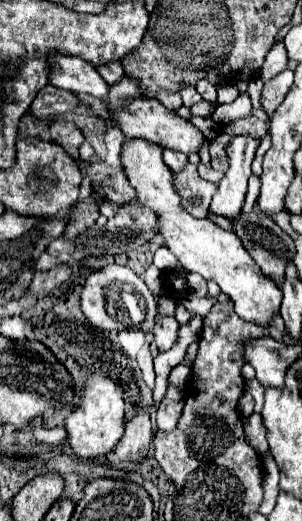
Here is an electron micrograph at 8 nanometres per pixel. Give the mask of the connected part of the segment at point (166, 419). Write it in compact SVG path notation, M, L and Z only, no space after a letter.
M171 382L167 386L169 386L169 390L167 390L165 398L157 406L157 428L159 430L173 430L181 416L181 410L183 410L181 392Z

